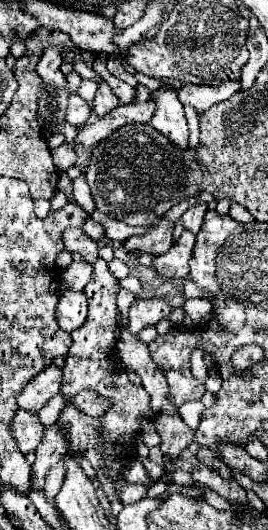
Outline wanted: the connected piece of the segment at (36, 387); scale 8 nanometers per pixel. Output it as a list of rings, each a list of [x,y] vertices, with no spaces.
[[[54,365],[46,367],[18,395],[18,399],[16,399],[18,407],[38,413],[54,395],[60,393],[60,381],[62,381],[62,369],[58,369]]]

